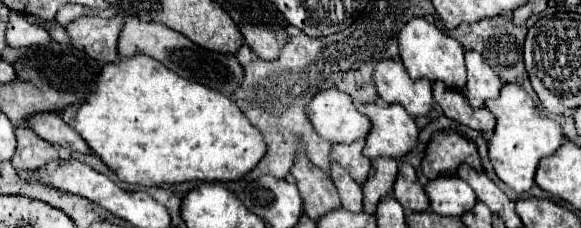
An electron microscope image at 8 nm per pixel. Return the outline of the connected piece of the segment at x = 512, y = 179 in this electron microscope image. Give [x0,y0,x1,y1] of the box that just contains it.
[485,83,563,193]

